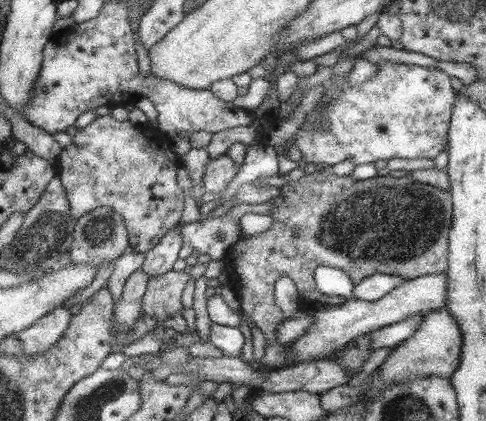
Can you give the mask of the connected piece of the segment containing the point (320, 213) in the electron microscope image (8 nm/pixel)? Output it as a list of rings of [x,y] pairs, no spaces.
[[[307,174],[297,181],[285,183],[280,187],[280,193],[280,196],[274,198],[269,211],[271,227],[255,235],[241,233],[230,250],[233,274],[239,284],[237,292],[240,296],[240,308],[265,335],[265,355],[259,365],[262,370],[270,372],[293,365],[290,345],[283,346],[277,342],[277,327],[285,319],[291,319],[285,317],[277,307],[277,279],[281,279],[283,275],[287,275],[295,283],[300,299],[309,303],[322,303],[327,297],[316,287],[315,280],[316,269],[320,265],[347,272],[354,286],[376,273],[409,280],[422,275],[443,273],[448,269],[448,239],[453,217],[452,193],[449,190],[415,181],[409,175],[400,178],[377,175],[357,181],[353,176]]]

